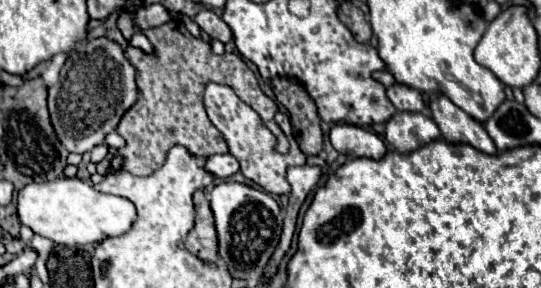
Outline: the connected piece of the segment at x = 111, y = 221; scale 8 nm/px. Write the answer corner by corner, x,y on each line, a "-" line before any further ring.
58,178
24,186
18,192
18,216
34,234
64,246
84,246
128,232
136,220
136,206
128,198
102,194
78,178

